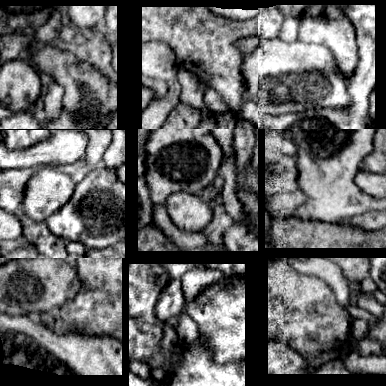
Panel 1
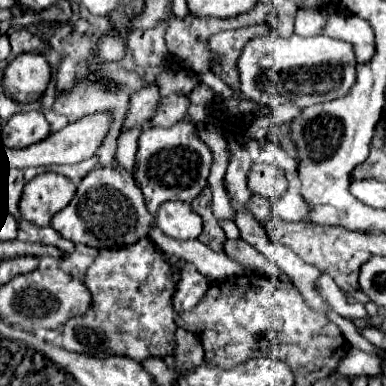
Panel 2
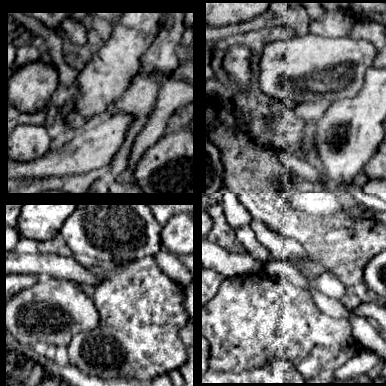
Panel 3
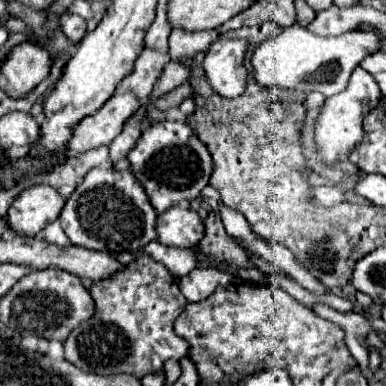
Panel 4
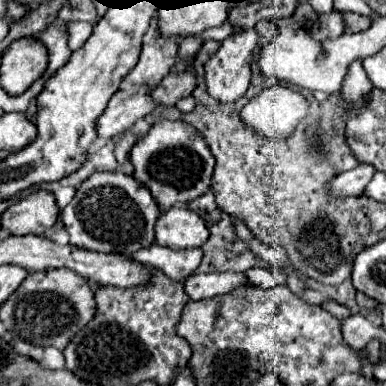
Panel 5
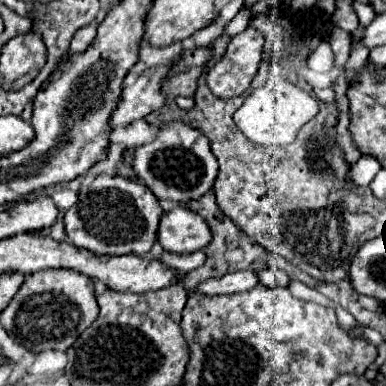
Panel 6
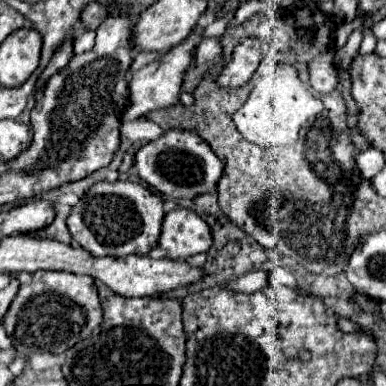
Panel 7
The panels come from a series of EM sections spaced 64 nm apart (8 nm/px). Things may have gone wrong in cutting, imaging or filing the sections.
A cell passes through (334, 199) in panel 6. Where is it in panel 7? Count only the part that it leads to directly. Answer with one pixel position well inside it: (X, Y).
(308, 201)

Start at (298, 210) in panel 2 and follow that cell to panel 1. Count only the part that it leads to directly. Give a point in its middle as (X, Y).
(281, 206)

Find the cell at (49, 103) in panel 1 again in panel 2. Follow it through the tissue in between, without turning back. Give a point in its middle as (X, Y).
(66, 71)

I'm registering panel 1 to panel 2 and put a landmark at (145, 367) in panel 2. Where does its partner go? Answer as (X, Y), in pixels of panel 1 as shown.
(133, 374)

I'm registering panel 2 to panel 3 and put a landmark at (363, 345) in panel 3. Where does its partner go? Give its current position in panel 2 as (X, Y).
(354, 348)

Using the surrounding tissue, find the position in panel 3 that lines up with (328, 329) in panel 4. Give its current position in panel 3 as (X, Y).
(337, 326)

